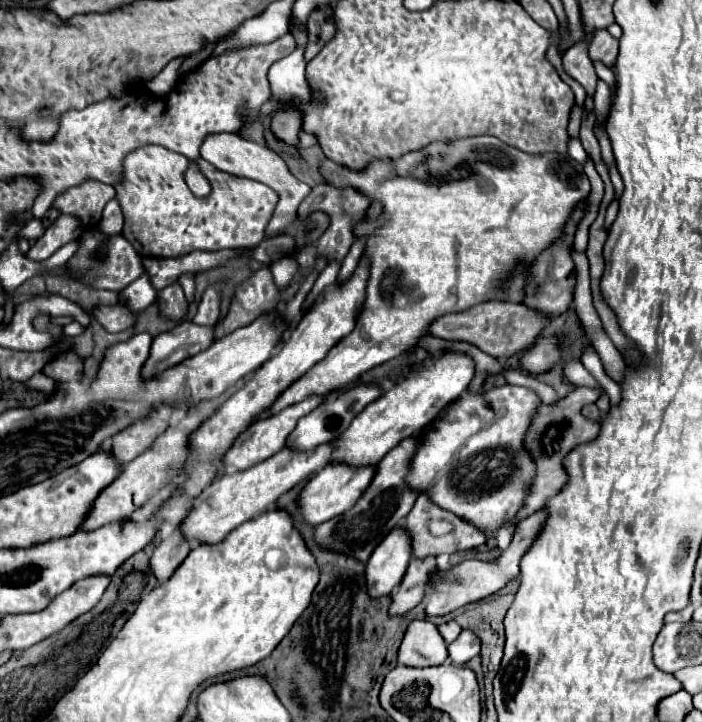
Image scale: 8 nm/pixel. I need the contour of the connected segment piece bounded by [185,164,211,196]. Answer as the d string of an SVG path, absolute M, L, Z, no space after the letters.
M193 164L193 168L191 168L191 174L185 176L185 182L187 182L187 186L191 188L191 192L195 192L197 196L205 196L205 194L211 190L209 182L205 180L205 176L201 176L201 172L197 170L195 164Z

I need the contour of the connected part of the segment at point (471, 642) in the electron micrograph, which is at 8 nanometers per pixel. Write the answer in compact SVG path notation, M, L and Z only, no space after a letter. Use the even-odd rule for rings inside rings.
M461 630L457 640L449 644L449 660L453 666L463 666L481 650L481 640L473 630Z

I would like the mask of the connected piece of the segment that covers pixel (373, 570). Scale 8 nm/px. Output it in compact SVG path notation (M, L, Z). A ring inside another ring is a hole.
M395 526L367 560L367 590L371 596L391 594L401 582L413 554L411 532Z

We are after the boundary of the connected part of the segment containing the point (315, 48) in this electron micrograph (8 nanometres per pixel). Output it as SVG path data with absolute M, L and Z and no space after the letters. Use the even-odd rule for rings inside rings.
M331 10L313 12L307 20L307 30L309 30L309 44L307 44L305 60L311 60L319 52L319 48L323 48L323 44L331 38L331 30L335 30Z

